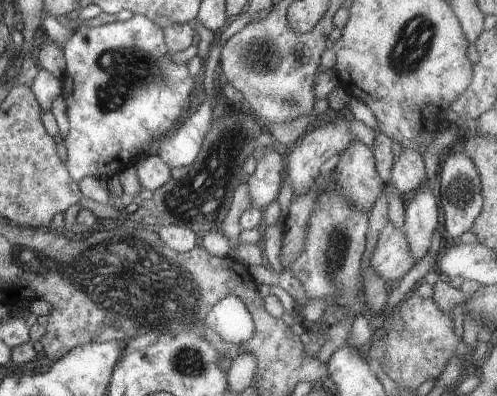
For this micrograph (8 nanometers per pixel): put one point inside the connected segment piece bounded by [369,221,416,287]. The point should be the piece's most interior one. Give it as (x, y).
(391, 260)

